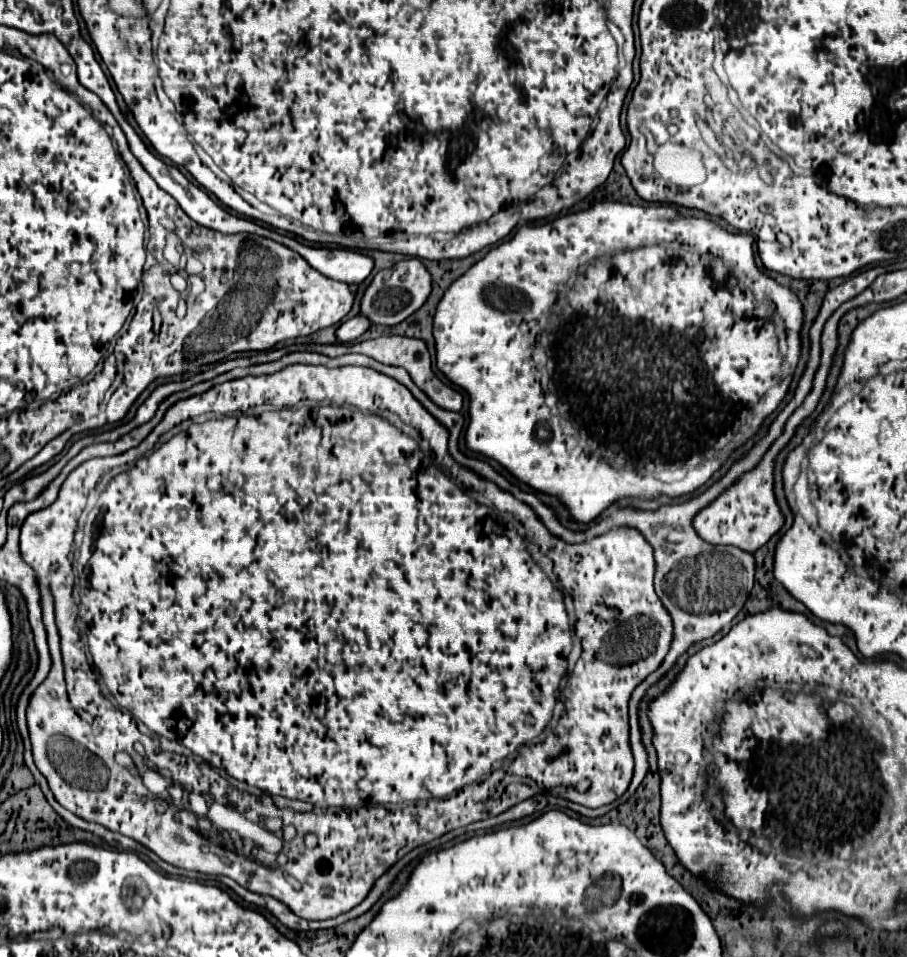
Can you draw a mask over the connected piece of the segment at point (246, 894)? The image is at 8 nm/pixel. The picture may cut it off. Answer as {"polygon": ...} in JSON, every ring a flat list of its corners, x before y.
{"polygon":[[216,876,216,880,218,882,222,882,222,884,226,884,228,888,232,888,240,898,244,898,246,902,250,902,250,904,254,904,254,906,262,906,262,908,268,908,282,924,286,924,288,928,292,928,292,930,300,930,300,918,286,906,286,904,282,904,280,900,276,900,276,898,272,898,272,896,260,896,260,894,254,894,254,892,250,892,250,890,246,890,246,888,242,888,240,884,236,884,234,880,230,880,230,878,224,878,224,876]]}

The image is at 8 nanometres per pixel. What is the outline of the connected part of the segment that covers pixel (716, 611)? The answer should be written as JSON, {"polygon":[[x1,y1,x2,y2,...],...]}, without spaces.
{"polygon":[[877,265,873,267,876,268,870,267,868,270,862,270,862,272,854,274,852,278,846,278,845,282,830,289,826,293,820,312,809,331,810,356,807,367,796,388,796,395,794,395,785,405,770,424,766,436,764,436,746,455,735,462,720,482,716,482,716,484,714,484,712,488,708,488,704,494,700,494,700,496,696,496,696,498,692,498,692,500,688,500,688,502,684,502,684,504,662,506,658,512,642,512,642,510,634,510,634,508,622,508,622,510,618,510,612,518,600,520,600,522,596,522,596,524,590,524,586,532,570,532,568,528,564,528,564,526,556,520,552,508,544,506,544,504,536,498,534,492,524,492,524,490,520,490,518,486,510,484,510,482,508,482,502,474,498,474,488,462,482,462,482,460,468,458,468,456,460,454,460,450,458,450,458,434,460,434,460,430,462,430,462,426,464,426,462,414,460,414,460,412,448,412,448,410,442,410,442,408,438,408,436,404,432,404,432,402,428,400,428,396,422,394,422,390,420,390,414,382,410,382,410,376,404,374,404,368,386,366,386,364,380,364,380,362,376,362,374,358,368,358,368,356,362,356,362,354,346,354,346,356,340,356,340,358,326,358,326,356,322,356,322,354,292,352,292,354,280,358,278,362,258,364,258,366,250,366,250,368,236,368,236,370,226,372,226,374,222,374,222,376,218,376,218,378,214,378,214,380,208,380,208,384,212,384,212,382,222,384,222,382,228,382,228,380,232,380,232,378,244,378,244,376,274,374,274,372,278,372,278,370,282,370,284,366,290,366,290,364,318,364,318,366,326,366,326,368,340,368,340,366,352,364,352,366,366,366,366,368,372,368,372,370,376,370,376,372,380,372,380,374,384,374,384,376,390,376,390,378,394,378,394,380,400,380,400,384,404,384,404,386,412,392,412,396,416,396,416,400,418,400,418,402,420,402,420,404,422,404,422,406,424,406,442,426,446,426,446,430,450,432,450,438,448,438,448,452,452,454,452,458,454,458,458,464,470,468,472,472,480,474,484,480,490,480,490,482,498,484,504,492,510,492,510,494,512,494,514,498,518,498,520,502,532,506,532,512,536,514,536,518,540,518,540,520,544,522,544,526,548,526,548,532,550,532,554,538,560,538,560,540,566,542,566,544,576,544,576,542,588,542,588,540,596,538,598,534,606,534,608,530,612,530,612,528,616,528,616,526,632,526,632,528,640,530,640,534,644,534,646,542,648,542,648,544,652,546,652,550,654,550,654,560,656,560,654,590,656,590,660,602,664,604,664,608,668,610,668,614,670,614,670,618,672,618,674,634,672,634,672,646,670,646,670,650,668,650,664,662,658,666,658,670,654,670,654,672,650,674,648,680,644,680,644,682,640,682,640,686,636,686,636,690,632,692,632,698,630,698,630,702,628,702,630,744,632,744,632,756,634,756,636,766,634,766,632,784,630,784,630,788,628,788,626,792,630,792,630,796,632,796,634,790,638,788,638,784,644,780,646,772,648,772,646,750,644,750,642,740,640,740,640,726,638,726,638,714,636,714,636,712,638,712,638,702,640,702,640,698,644,696,644,692,648,690,648,686,652,686,654,682,658,682,660,676,664,676,664,674,674,666,674,662,678,660,678,656,680,656,682,652,686,652,688,646,692,646,694,642,700,642,700,640,704,640,704,638,712,638,718,630,722,630,724,626,728,626,728,624,734,620,734,616,742,610,742,606,744,606,744,602,746,602,746,598,748,598,748,594,750,594,750,590,752,590,752,586,754,586,754,572,756,572,754,554,748,554,746,550,736,550,736,546,712,546,712,544,702,542,702,538,696,536,696,530,692,530,692,518,694,518,704,506,708,506,708,502,716,500,716,498,722,494,722,490,726,490,728,486,732,486,742,474,754,470,754,468,760,464,763,455,782,433,787,419,802,404,805,397,812,389,812,381,820,365,820,337,825,322,840,305,860,294,870,286,872,280,874,280,878,274,887,272,887,268,884,266]]}

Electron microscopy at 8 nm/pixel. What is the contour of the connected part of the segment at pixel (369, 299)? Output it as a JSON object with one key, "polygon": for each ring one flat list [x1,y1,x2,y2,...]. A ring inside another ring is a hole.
{"polygon":[[406,258,398,264,394,264,388,270,380,270,372,282,368,284,362,300,360,300,360,314,370,320,370,324,382,324,382,326,396,326,402,320,406,320,410,314,414,314,428,298,432,290,430,274,422,266,418,258]]}

